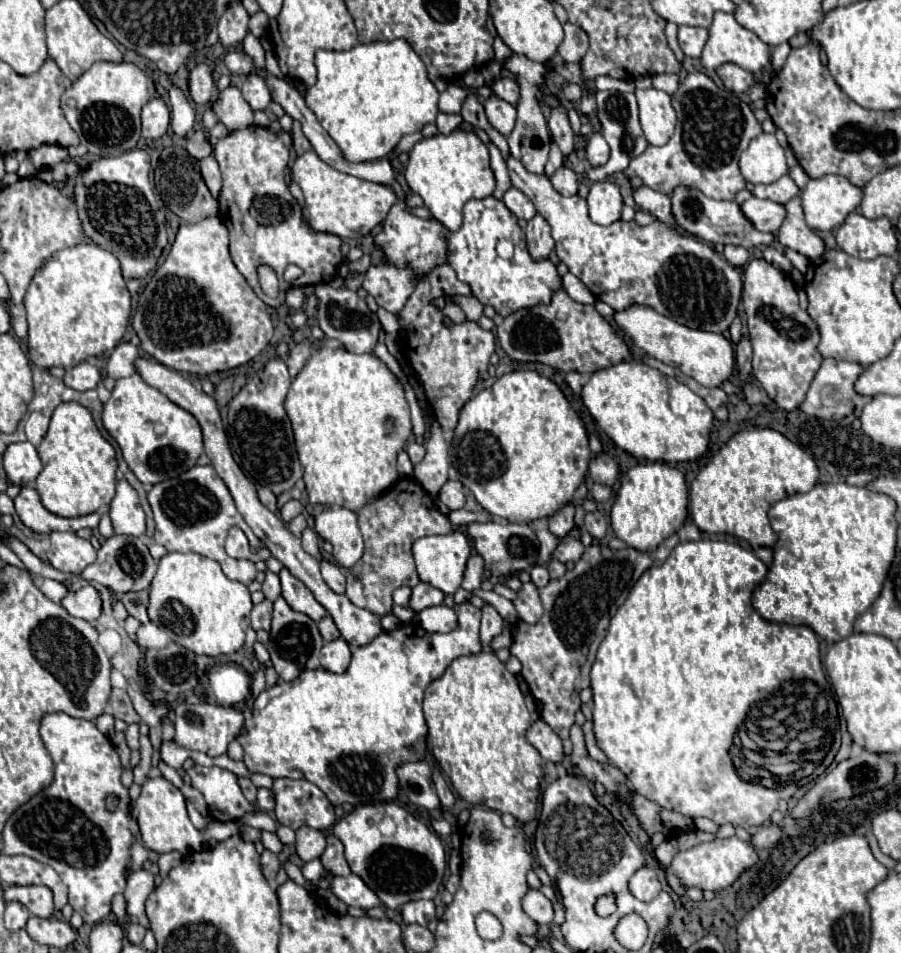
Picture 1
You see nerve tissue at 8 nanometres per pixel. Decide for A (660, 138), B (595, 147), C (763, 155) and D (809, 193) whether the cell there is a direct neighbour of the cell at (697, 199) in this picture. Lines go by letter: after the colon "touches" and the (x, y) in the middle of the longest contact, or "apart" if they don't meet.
A: apart
B: apart
C: apart
D: apart

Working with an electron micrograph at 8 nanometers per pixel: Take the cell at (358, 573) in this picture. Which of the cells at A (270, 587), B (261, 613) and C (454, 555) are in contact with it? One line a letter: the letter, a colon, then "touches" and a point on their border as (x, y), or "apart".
A: apart
B: apart
C: touches (416, 541)

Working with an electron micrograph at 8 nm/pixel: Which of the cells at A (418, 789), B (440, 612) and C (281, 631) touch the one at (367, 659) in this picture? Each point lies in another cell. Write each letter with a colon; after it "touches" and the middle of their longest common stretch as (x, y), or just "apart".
A: touches (397, 774)
B: touches (442, 632)
C: touches (299, 674)

